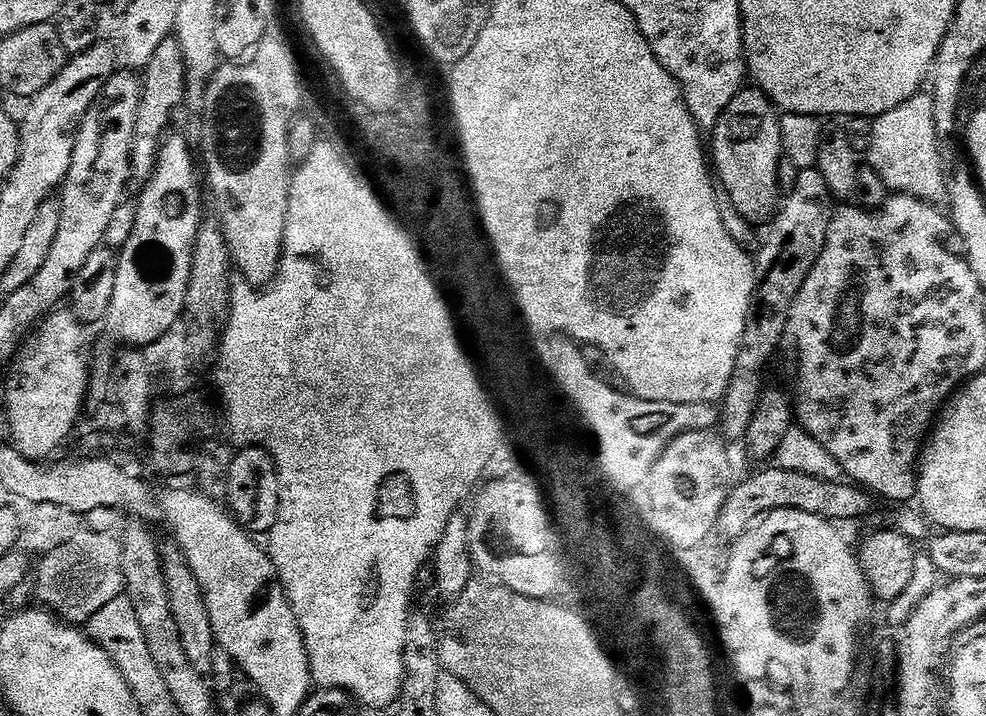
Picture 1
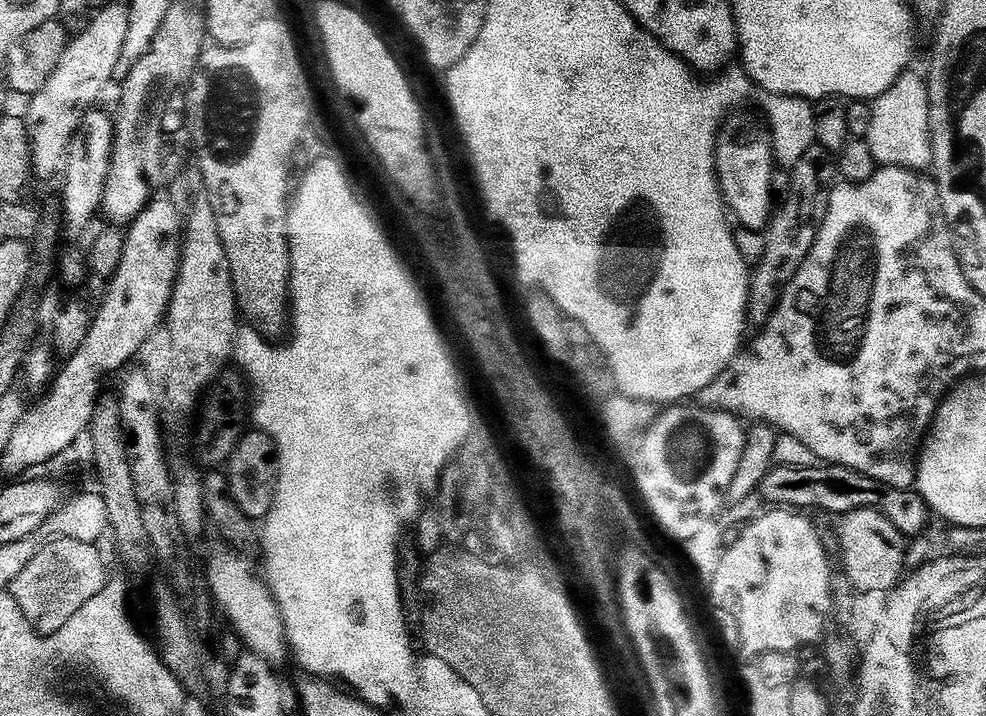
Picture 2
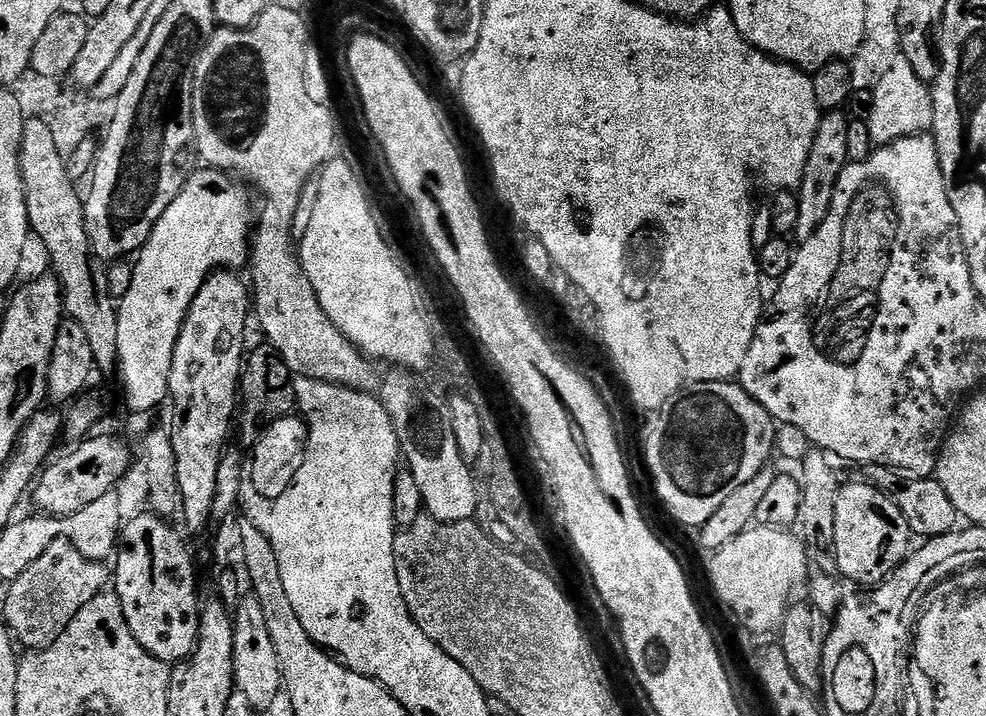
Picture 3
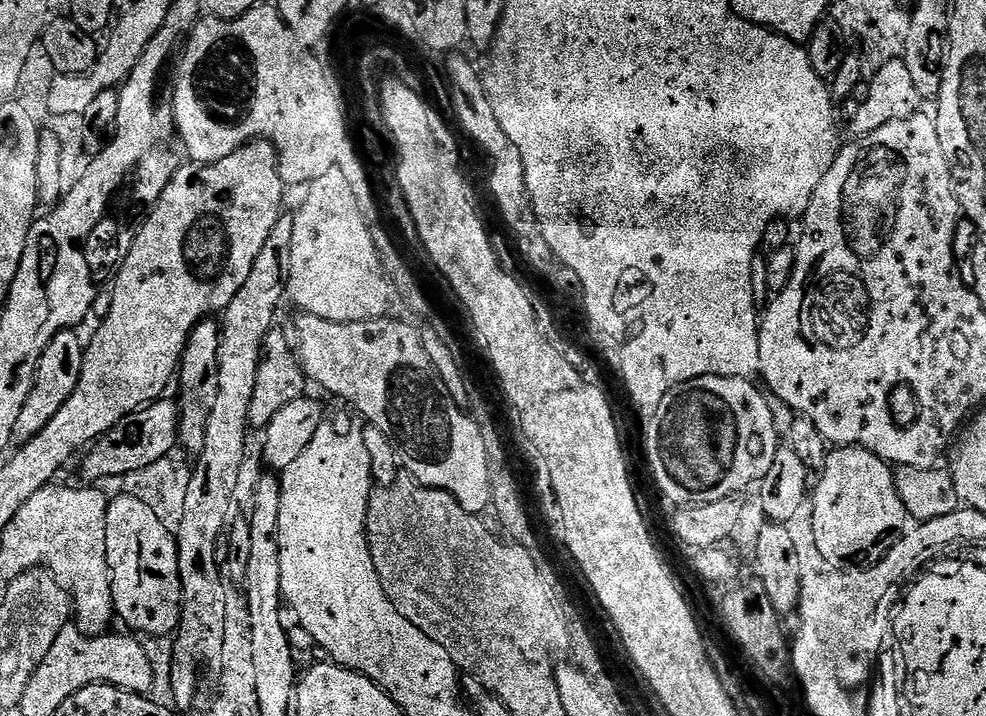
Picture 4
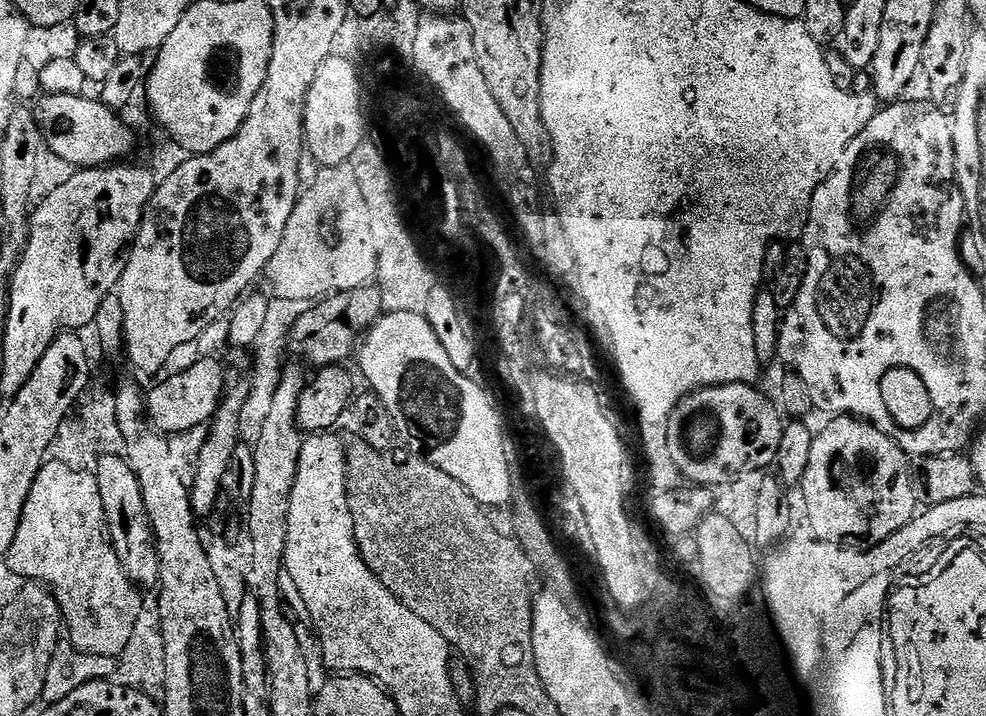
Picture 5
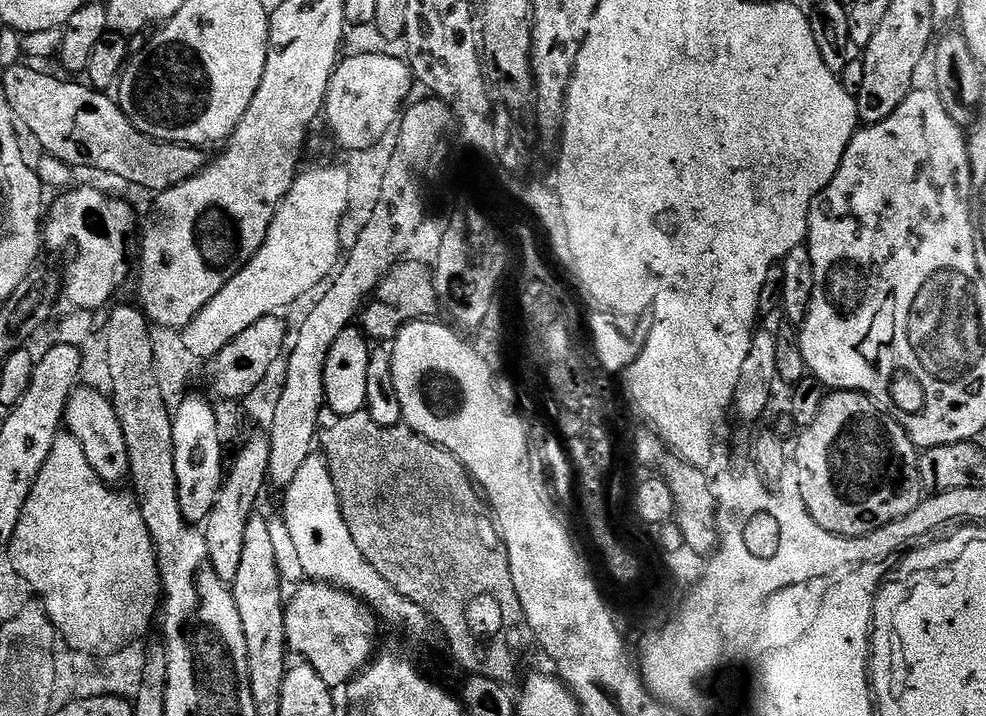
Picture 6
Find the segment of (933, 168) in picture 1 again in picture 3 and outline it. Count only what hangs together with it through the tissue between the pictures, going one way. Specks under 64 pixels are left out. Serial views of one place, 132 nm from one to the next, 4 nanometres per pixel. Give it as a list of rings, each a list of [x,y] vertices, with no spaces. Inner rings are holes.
[[[900,55],[891,64],[884,79],[872,91],[870,99],[872,99],[872,108],[866,121],[873,145],[885,146],[908,136],[921,135],[935,125],[936,104],[931,96],[931,89],[929,85],[917,78],[913,67],[904,55]]]

